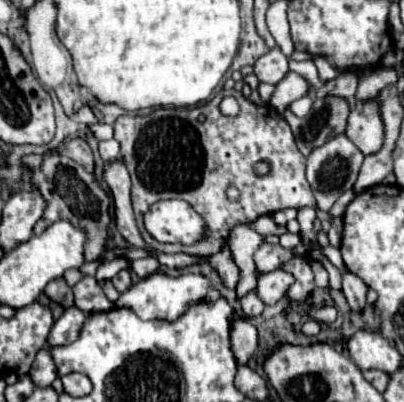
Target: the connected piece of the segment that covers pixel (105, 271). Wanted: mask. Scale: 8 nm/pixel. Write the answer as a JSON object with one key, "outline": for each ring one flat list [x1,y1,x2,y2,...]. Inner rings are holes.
{"outline":[[119,256,119,258,111,260,111,262,101,264,101,266,97,268,97,274,95,274,97,284,103,286,107,280,111,280,115,274,119,274,119,272,125,270,125,268,131,268,131,260,127,260,125,256]]}

